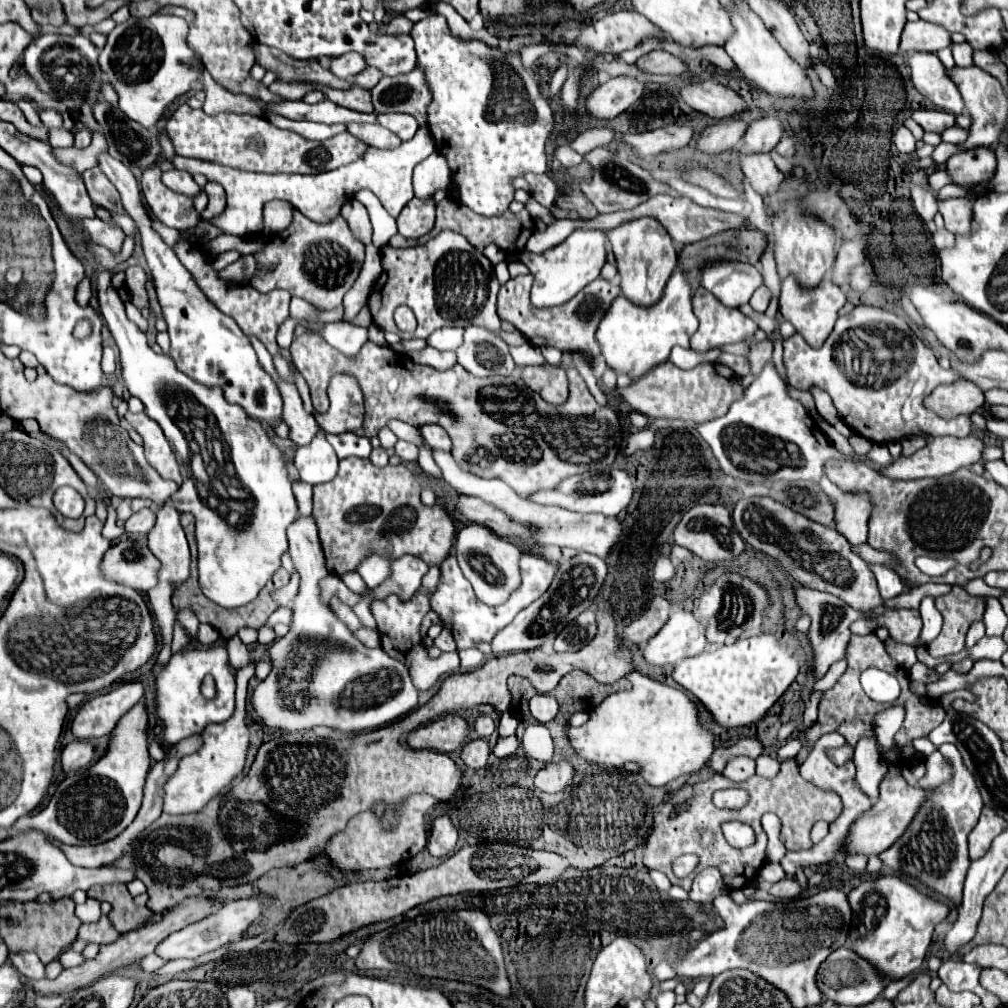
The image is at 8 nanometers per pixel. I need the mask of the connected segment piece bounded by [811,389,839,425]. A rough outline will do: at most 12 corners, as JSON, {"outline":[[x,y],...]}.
{"outline":[[811,389],[819,415],[831,425],[839,421],[831,397]]}

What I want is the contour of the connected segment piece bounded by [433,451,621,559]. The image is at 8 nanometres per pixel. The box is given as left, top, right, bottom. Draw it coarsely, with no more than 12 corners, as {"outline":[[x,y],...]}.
{"outline":[[433,451],[443,481],[533,525],[535,543],[607,557],[615,517],[573,513],[519,497],[501,479],[465,473]]}

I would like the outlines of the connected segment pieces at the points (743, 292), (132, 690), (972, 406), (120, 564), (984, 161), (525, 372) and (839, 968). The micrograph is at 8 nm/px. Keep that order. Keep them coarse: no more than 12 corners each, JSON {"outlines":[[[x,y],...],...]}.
{"outlines":[[[711,261],[701,285],[727,307],[749,303],[763,275],[749,263]],[[134,680],[87,699],[73,717],[77,739],[111,733],[137,705],[144,684]],[[969,379],[939,385],[925,405],[949,419],[971,415],[985,403]],[[119,541],[103,573],[147,593],[157,585],[157,557],[145,541]],[[985,147],[955,153],[945,163],[953,183],[971,187],[997,167]],[[519,367],[527,387],[549,403],[567,399],[565,369]],[[853,949],[821,963],[817,985],[839,1005],[861,1007],[883,993],[887,977]]]}

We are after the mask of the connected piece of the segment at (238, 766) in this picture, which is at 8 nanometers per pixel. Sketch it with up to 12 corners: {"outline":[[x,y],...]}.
{"outline":[[247,681],[235,710],[201,733],[163,787],[163,813],[201,811],[245,769],[251,731]]}

